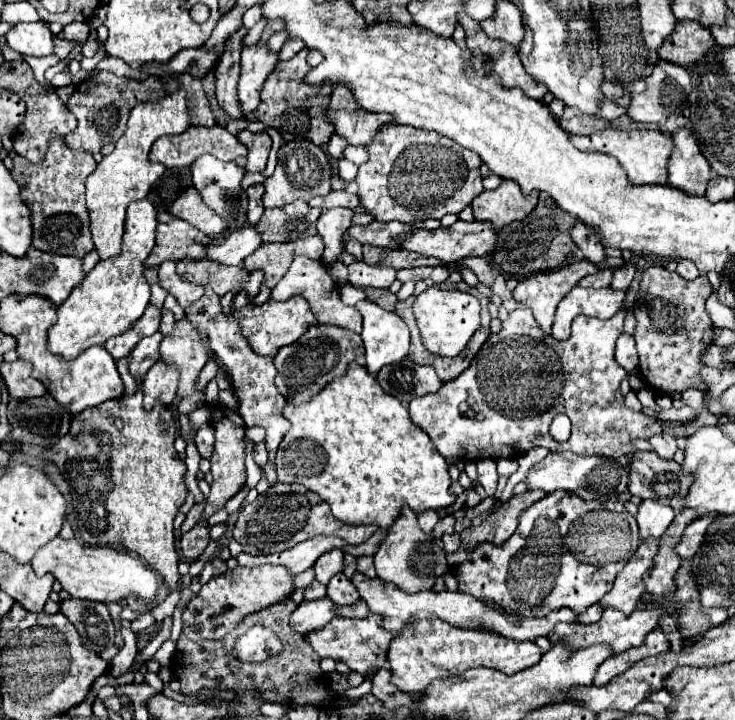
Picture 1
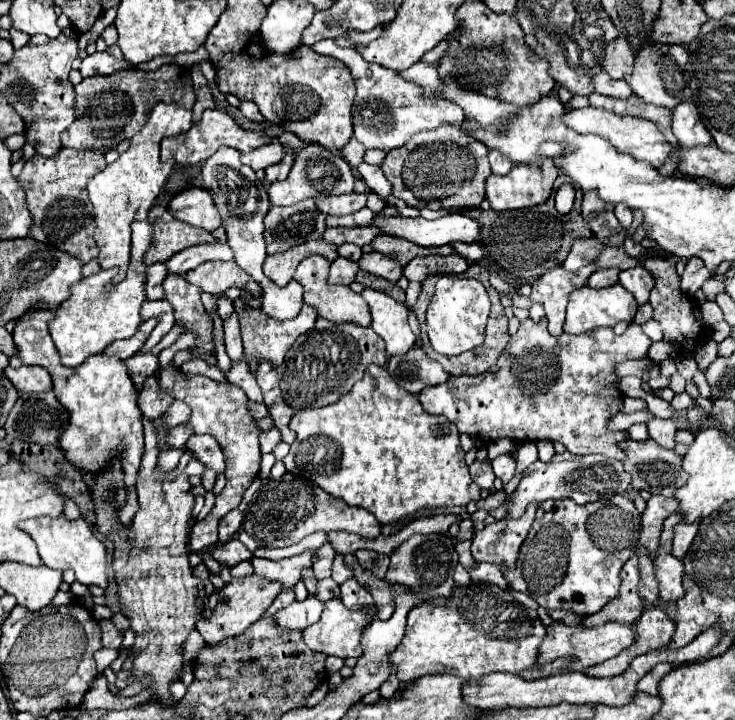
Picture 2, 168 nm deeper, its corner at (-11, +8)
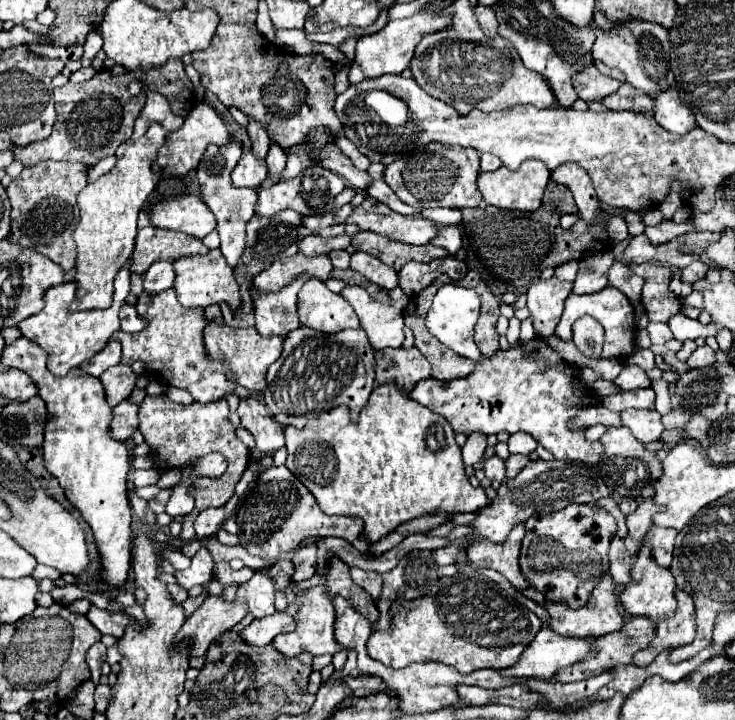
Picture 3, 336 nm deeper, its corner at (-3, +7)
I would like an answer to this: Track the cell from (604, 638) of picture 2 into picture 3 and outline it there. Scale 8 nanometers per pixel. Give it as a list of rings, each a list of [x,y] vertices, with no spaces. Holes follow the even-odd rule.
[[[544,626],[528,644],[528,650],[524,650],[520,662],[516,662],[516,666],[510,666],[508,670],[500,670],[500,674],[504,674],[506,678],[550,680],[558,668],[582,662],[594,642],[594,638],[564,638]]]

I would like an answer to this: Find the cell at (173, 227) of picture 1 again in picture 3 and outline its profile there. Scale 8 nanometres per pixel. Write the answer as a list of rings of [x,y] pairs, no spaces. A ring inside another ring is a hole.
[[[140,212],[136,246],[130,258],[132,272],[144,274],[148,266],[152,266],[152,262],[178,260],[182,256],[196,256],[196,254],[208,254],[208,248],[202,244],[202,240],[196,240],[182,232],[154,228],[148,214]]]

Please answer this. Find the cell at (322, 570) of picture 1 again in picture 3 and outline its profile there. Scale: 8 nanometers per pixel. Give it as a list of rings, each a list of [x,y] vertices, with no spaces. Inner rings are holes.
[[[308,544],[308,546],[302,546],[298,548],[294,554],[292,554],[292,564],[294,564],[294,574],[292,578],[296,582],[300,580],[308,580],[314,576],[314,570],[316,570],[316,544]]]

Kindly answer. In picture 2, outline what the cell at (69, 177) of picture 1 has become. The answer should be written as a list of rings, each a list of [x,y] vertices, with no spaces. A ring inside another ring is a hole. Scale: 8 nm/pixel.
[[[64,147],[56,157],[40,157],[38,153],[26,161],[18,181],[26,191],[28,209],[34,217],[34,225],[30,237],[42,243],[48,243],[56,249],[64,249],[72,253],[82,263],[98,257],[98,245],[94,241],[94,213],[92,203],[88,199],[86,183],[92,175],[100,173],[106,167],[104,153],[96,153],[92,149],[70,149]]]

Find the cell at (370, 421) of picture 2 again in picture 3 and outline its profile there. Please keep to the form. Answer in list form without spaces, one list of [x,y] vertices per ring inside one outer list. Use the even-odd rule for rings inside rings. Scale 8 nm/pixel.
[[[394,384],[374,388],[368,404],[360,410],[358,424],[350,422],[346,406],[338,406],[328,414],[318,414],[316,420],[310,418],[302,430],[288,426],[284,436],[288,450],[286,468],[312,492],[322,512],[362,518],[368,542],[378,542],[382,536],[396,530],[396,526],[424,514],[476,512],[488,506],[484,488],[470,486],[464,474],[460,448],[448,420],[404,396]]]

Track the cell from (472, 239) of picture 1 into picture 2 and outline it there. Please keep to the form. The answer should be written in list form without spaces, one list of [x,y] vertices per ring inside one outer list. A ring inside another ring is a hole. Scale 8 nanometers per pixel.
[[[454,213],[444,215],[436,221],[426,221],[422,217],[374,217],[372,225],[380,227],[386,235],[408,239],[422,247],[440,247],[456,241],[476,243],[480,241],[480,227],[474,219]]]

